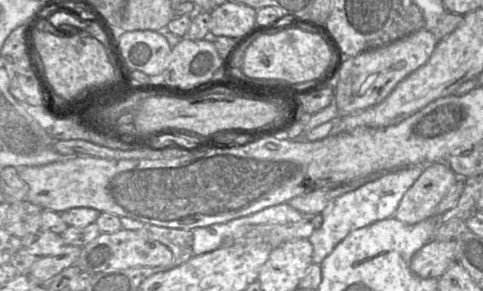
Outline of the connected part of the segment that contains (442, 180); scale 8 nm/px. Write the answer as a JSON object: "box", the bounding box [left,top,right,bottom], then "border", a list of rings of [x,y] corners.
{"box":[394,162,459,224],"border":[[[444,162],[421,165],[424,170],[402,197],[394,218],[416,224],[434,216],[439,202],[452,190],[459,176]]]}

